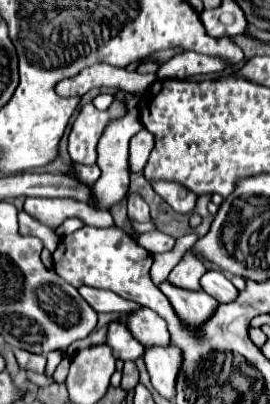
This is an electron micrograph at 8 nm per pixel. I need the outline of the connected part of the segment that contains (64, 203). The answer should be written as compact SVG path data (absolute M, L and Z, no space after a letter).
M27 197L24 202L24 212L50 228L60 226L66 218L78 218L90 226L114 224L108 222L110 220L108 212L96 212L88 204L78 202L74 198Z

